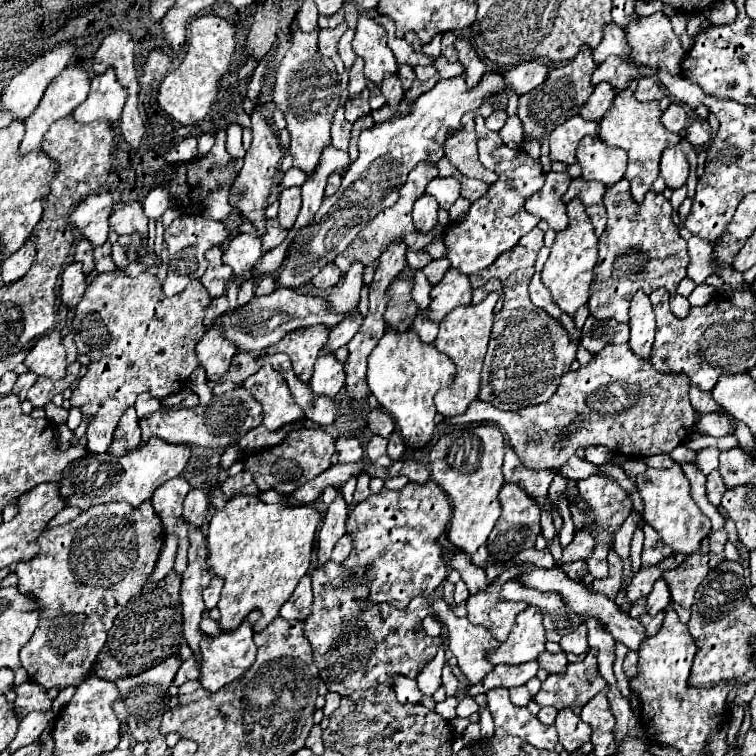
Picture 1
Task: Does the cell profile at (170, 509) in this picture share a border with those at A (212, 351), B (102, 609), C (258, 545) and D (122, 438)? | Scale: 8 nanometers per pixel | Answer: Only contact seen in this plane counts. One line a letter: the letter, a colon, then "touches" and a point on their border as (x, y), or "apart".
A: apart
B: touches (154, 509)
C: apart
D: apart

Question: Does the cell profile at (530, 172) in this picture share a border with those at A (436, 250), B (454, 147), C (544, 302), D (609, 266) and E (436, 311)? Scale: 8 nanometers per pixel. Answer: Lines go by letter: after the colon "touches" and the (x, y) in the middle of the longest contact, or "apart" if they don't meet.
A: touches (444, 244)
B: touches (477, 151)
C: apart
D: apart
E: touches (459, 272)

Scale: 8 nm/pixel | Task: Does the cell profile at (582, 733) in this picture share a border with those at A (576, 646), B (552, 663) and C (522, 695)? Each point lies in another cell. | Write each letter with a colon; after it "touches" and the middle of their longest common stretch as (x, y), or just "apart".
A: apart
B: apart
C: apart

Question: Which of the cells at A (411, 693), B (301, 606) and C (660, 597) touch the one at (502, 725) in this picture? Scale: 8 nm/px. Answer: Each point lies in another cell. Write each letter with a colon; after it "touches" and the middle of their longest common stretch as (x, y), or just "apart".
A: apart
B: apart
C: apart

